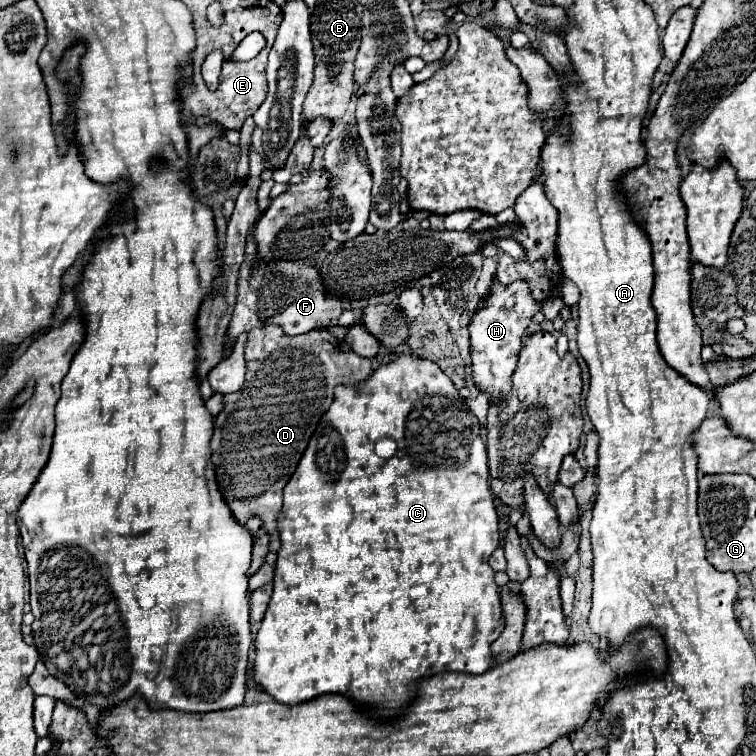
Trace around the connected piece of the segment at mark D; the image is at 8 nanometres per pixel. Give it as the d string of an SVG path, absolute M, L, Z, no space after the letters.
M265 325L263 329L251 329L245 343L245 361L247 375L245 385L237 393L223 395L223 411L215 417L213 437L211 437L211 463L215 465L219 491L231 509L233 517L245 525L251 517L261 517L265 531L271 537L271 553L279 551L279 535L277 535L277 513L281 509L281 491L289 477L293 475L311 433L315 431L321 415L329 409L333 401L333 387L339 383L359 383L361 371L357 367L365 367L369 359L357 353L343 353L337 345L335 355L335 339L329 329L313 329L303 335L285 335L277 325Z

